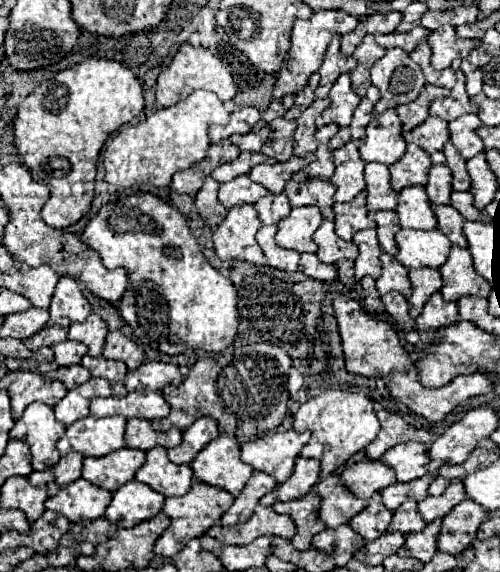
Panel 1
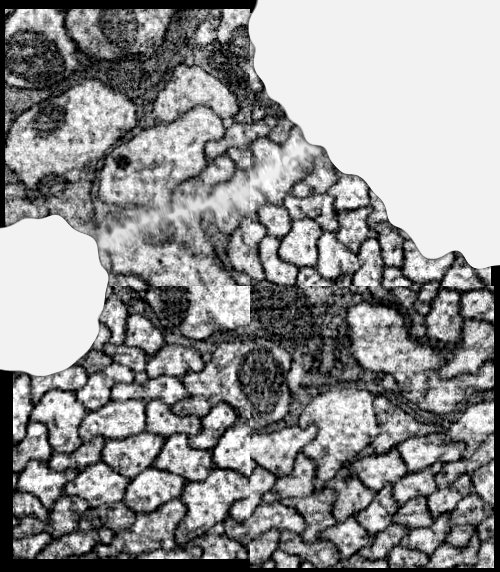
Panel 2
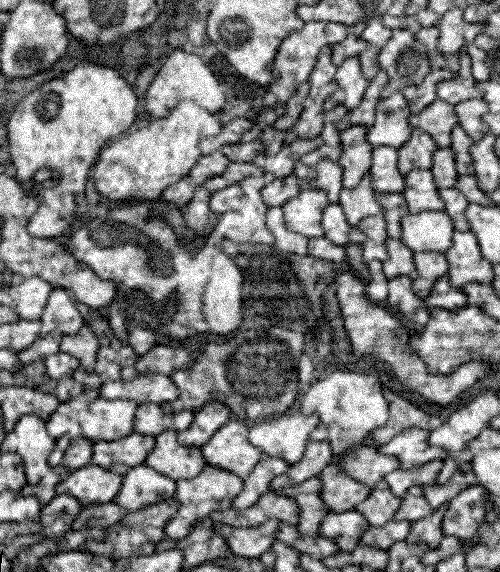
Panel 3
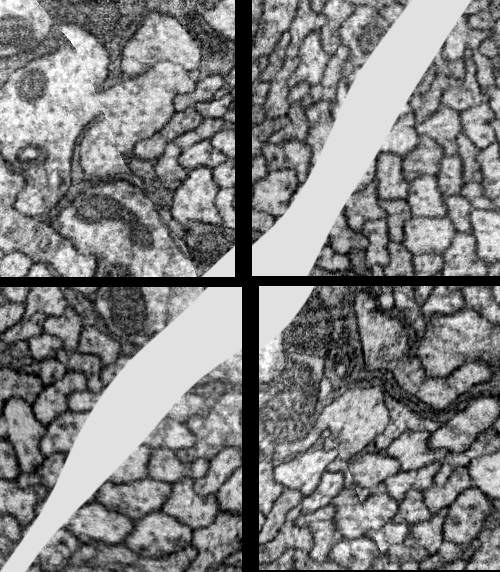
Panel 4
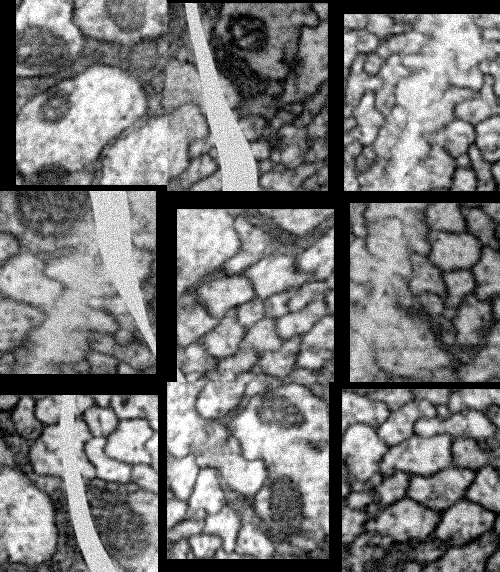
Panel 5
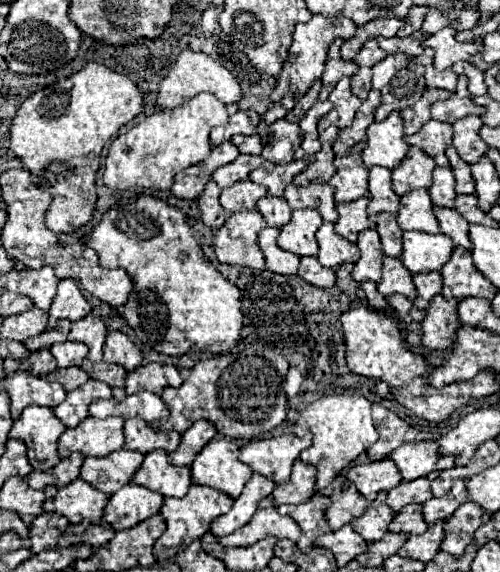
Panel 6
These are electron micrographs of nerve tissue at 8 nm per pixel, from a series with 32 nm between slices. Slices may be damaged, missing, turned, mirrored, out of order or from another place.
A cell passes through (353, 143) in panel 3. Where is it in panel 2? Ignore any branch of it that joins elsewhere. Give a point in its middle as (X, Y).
(353, 192)

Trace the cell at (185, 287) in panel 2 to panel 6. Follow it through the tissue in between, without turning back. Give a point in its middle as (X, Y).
(180, 303)

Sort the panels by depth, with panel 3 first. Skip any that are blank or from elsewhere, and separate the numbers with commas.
3, 4, 1, 5, 6, 2

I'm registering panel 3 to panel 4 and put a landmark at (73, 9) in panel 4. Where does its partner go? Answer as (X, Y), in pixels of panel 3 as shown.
(101, 55)

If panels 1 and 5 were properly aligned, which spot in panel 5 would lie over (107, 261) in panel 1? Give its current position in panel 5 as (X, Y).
(248, 452)

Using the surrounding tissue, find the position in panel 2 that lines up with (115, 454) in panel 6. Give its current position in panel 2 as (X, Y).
(137, 437)

